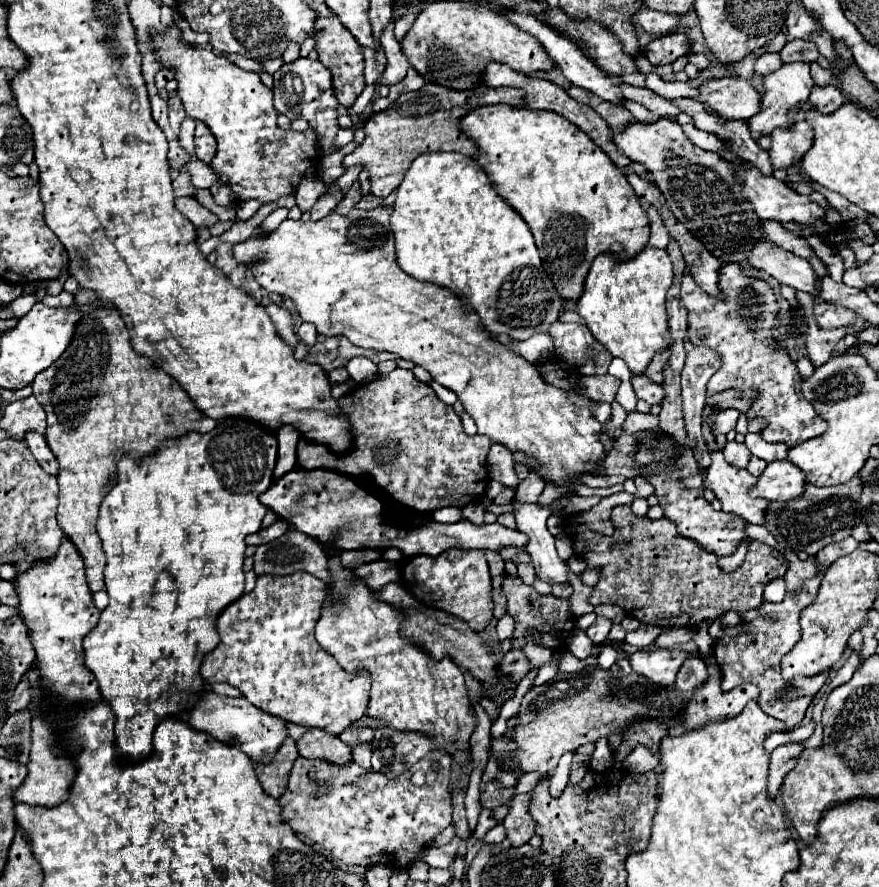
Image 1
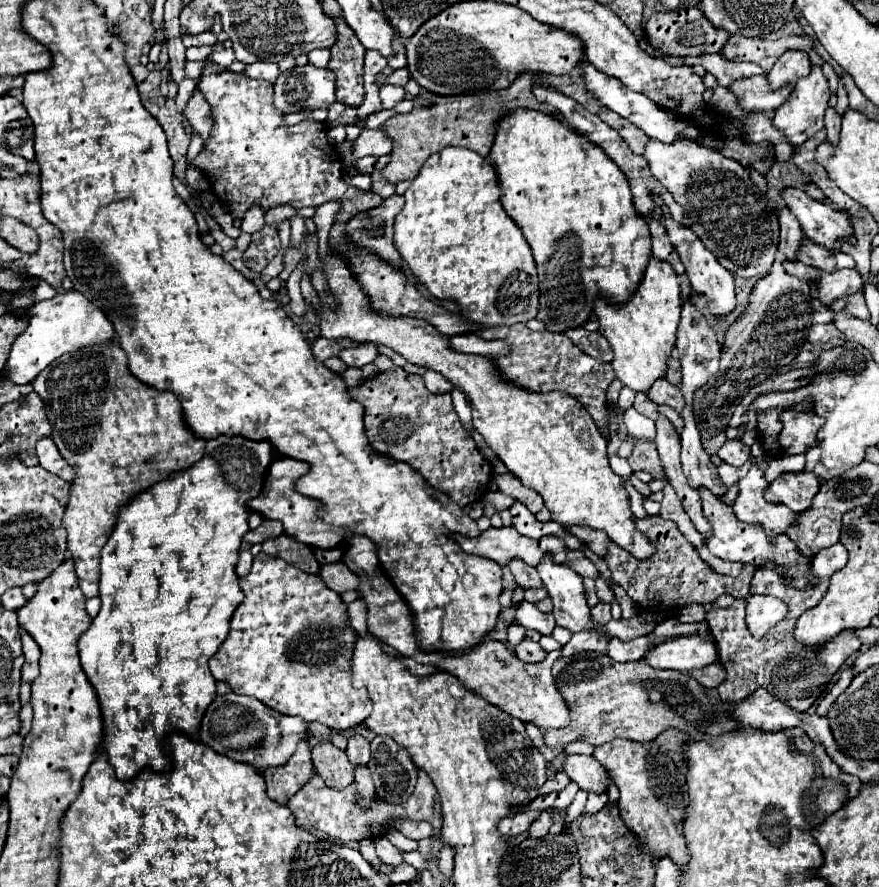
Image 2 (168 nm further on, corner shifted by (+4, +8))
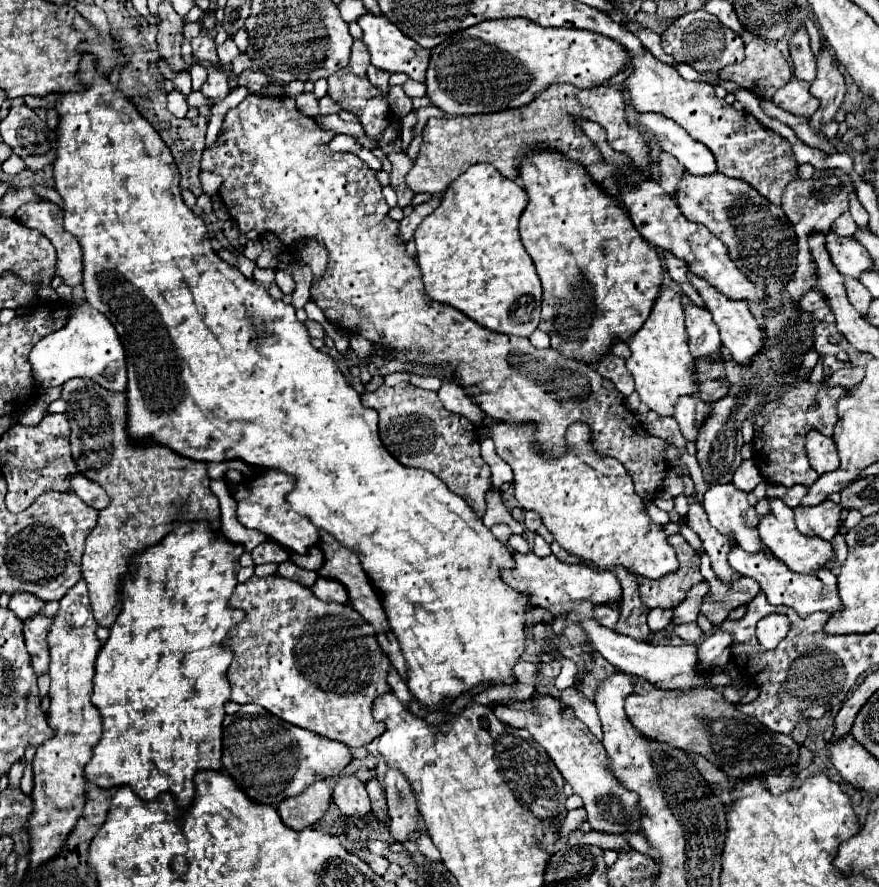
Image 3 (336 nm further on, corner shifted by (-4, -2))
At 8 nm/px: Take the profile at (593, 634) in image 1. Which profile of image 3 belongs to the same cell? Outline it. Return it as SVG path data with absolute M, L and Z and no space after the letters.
M597 605L595 607L595 619L599 619L599 623L603 623L605 627L613 629L619 621L619 611L617 609L611 609L607 605Z

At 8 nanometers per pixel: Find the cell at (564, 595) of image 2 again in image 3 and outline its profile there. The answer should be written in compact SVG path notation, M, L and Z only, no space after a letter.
M587 599L583 601L575 601L571 603L571 617L583 627L589 645L599 651L611 665L615 665L619 671L629 673L629 675L639 675L663 689L691 689L691 687L723 687L723 685L731 685L731 683L739 683L733 681L731 677L727 677L727 673L715 673L711 677L705 677L701 671L697 671L697 645L653 645L647 641L637 641L633 637L615 633L603 625L597 623L597 619L593 617L595 605Z

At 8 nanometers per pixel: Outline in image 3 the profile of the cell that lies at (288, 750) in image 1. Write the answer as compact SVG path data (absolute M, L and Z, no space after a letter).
M317 779L303 793L283 799L277 811L287 827L301 831L311 823L315 823L319 815L323 815L323 809L327 809L329 801L331 801L331 783L327 779Z

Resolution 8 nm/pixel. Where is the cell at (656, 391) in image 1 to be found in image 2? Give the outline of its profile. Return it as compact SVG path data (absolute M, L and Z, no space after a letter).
M659 379L655 381L655 385L651 387L651 391L647 393L651 397L651 401L655 401L657 405L669 405L673 407L677 413L683 411L683 393L679 387L671 385L667 379Z

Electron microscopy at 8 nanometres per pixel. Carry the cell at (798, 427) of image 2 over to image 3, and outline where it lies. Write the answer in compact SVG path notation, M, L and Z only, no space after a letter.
M809 431L805 435L805 453L807 453L811 467L819 475L839 467L839 457L837 457L833 439L827 435L821 435L819 431Z

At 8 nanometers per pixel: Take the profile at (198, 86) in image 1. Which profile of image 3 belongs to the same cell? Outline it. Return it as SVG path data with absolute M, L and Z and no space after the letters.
M249 95L245 97L235 109L229 109L229 113L225 115L223 119L223 127L221 127L221 133L219 133L219 139L215 141L213 147L205 149L203 151L203 159L201 159L201 171L211 171L215 175L221 175L223 177L223 183L219 187L219 197L223 201L223 205L227 207L229 215L237 221L237 227L239 231L245 235L247 231L257 231L257 233L265 233L265 231L271 231L275 233L285 247L291 247L295 245L297 241L301 241L303 237L315 237L317 241L321 241L327 251L329 251L329 263L327 263L327 269L325 269L325 275L321 277L319 283L315 283L311 287L311 299L323 309L327 321L335 327L343 327L343 329L353 329L353 327L359 327L359 335L363 335L365 339L369 341L377 341L377 343L385 343L389 345L391 349L397 351L397 359L403 359L403 361L419 361L419 363L451 363L457 373L455 373L455 379L459 381L461 387L465 387L465 393L473 399L473 403L477 403L481 407L481 411L489 417L489 419L497 419L497 421L511 421L511 423L527 423L527 421L535 421L539 425L539 431L537 431L537 443L541 445L541 451L545 453L553 453L553 455L561 455L565 451L565 429L575 423L575 421L585 421L591 425L593 429L593 445L599 453L603 455L611 455L615 459L619 459L623 463L625 469L629 469L633 475L637 475L637 495L647 499L647 497L653 497L657 491L661 491L661 485L663 485L663 477L665 477L665 457L663 457L663 451L665 451L665 441L663 439L657 439L653 435L647 435L647 431L643 431L641 423L635 419L635 415L625 407L623 403L623 393L619 393L615 389L615 385L609 381L609 379L603 379L595 369L591 369L587 363L581 363L581 361L575 361L575 359L567 359L563 357L559 351L555 351L553 347L547 347L547 349L537 349L529 343L527 337L513 337L513 335L503 335L503 333L495 333L495 331L489 331L485 327L481 327L479 323L471 321L469 317L465 317L461 311L449 307L449 305L441 305L437 301L433 301L425 289L423 289L423 281L421 281L421 273L419 273L419 267L417 267L417 261L413 257L409 257L405 253L405 245L397 239L397 227L399 223L393 221L387 211L389 211L389 205L385 203L383 199L383 193L381 193L381 183L375 179L375 173L371 173L369 165L363 163L357 155L353 153L335 153L327 147L327 143L333 139L333 131L325 131L321 129L315 119L307 117L307 115L301 115L295 107L295 101L291 97L263 97L263 95Z

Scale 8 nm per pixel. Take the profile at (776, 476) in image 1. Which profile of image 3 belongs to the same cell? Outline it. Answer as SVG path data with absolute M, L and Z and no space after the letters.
M823 501L815 507L797 505L793 509L793 513L795 513L797 529L805 535L819 535L819 537L831 541L833 535L839 531L841 507L833 501Z

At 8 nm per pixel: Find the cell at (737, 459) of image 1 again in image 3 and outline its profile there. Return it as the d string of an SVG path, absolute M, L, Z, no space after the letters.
M743 461L739 467L737 467L737 471L735 471L735 475L733 475L733 483L735 483L735 487L739 487L741 491L753 491L755 489L755 485L759 483L763 479L763 475L761 475L761 471L759 471L759 467L755 465L755 461Z

